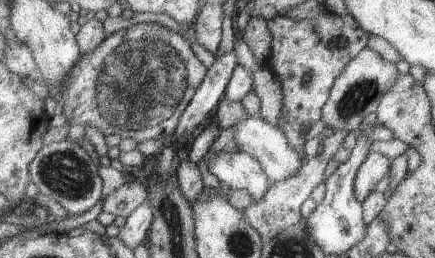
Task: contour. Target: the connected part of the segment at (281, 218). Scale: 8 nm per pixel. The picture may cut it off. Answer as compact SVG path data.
M338 130L330 137L321 137L319 144L320 151L317 156L311 157L309 162L294 177L273 183L271 190L269 190L263 199L246 208L245 212L248 221L261 233L261 236L265 236L265 242L276 237L283 229L298 225L301 222L301 219L303 219L303 216L301 216L301 206L309 200L309 196L315 190L315 186L325 182L327 162L341 148L345 148L344 144L350 132Z

